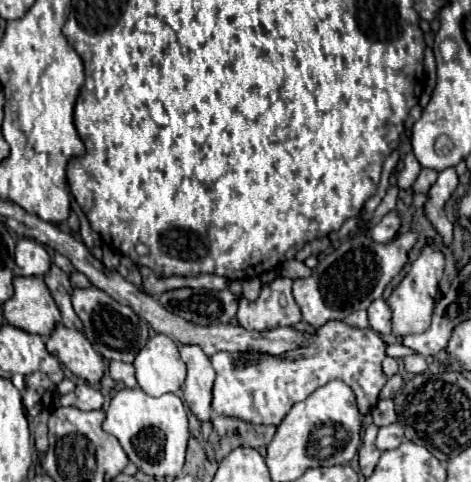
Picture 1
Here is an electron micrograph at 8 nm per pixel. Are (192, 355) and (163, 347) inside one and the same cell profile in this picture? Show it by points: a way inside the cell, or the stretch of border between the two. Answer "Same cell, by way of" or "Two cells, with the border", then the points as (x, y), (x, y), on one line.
Two cells, with the border (179, 344), (181, 359), (186, 363), (187, 366), (187, 376), (181, 392)

